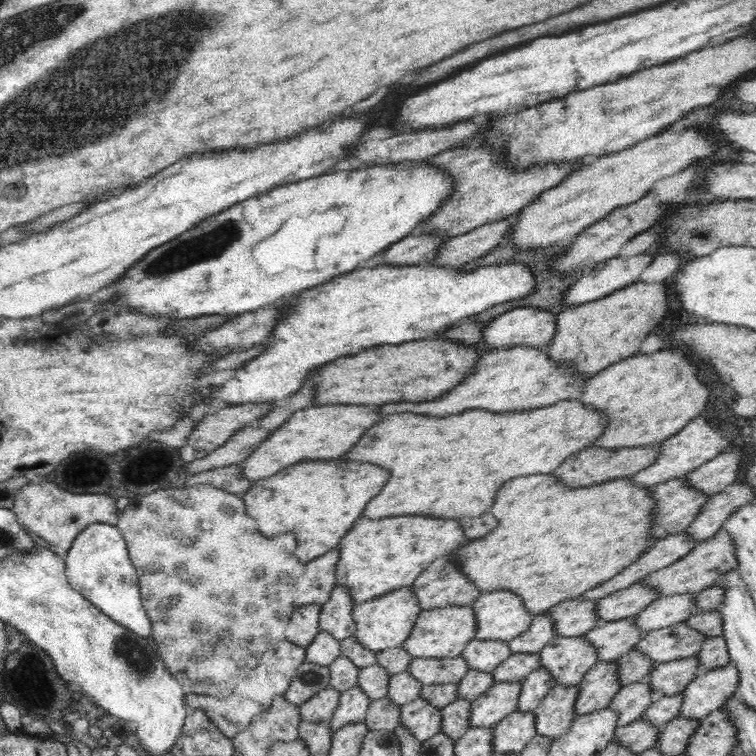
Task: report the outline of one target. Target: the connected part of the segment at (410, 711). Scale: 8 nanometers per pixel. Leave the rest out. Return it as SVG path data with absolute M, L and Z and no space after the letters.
M422 697L411 700L400 708L400 724L420 742L440 733L442 724L441 707L436 707Z

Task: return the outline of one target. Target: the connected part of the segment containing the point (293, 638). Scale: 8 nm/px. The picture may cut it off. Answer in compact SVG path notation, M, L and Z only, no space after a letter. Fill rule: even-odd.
M322 604L302 605L297 607L294 612L290 614L290 622L286 624L285 639L301 647L309 645L316 634L320 632L320 625L318 620Z

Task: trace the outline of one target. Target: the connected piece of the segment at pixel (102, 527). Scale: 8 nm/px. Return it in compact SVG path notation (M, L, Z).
M106 523L89 524L71 544L65 556L65 575L70 588L95 604L118 624L144 638L150 638L152 625L142 604L139 578L120 530Z

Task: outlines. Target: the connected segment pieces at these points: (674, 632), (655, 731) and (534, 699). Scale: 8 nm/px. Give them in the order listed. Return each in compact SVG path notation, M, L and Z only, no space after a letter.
M677 622L648 631L634 649L638 649L640 653L648 655L652 661L659 664L694 657L706 639L704 633L688 627L684 622Z
M638 719L628 726L617 727L612 741L618 741L632 752L641 753L654 749L654 744L662 730L664 730L664 724L652 725L646 719Z
M542 667L533 670L521 681L522 690L518 696L516 711L533 711L542 702L542 698L556 685L552 673Z

